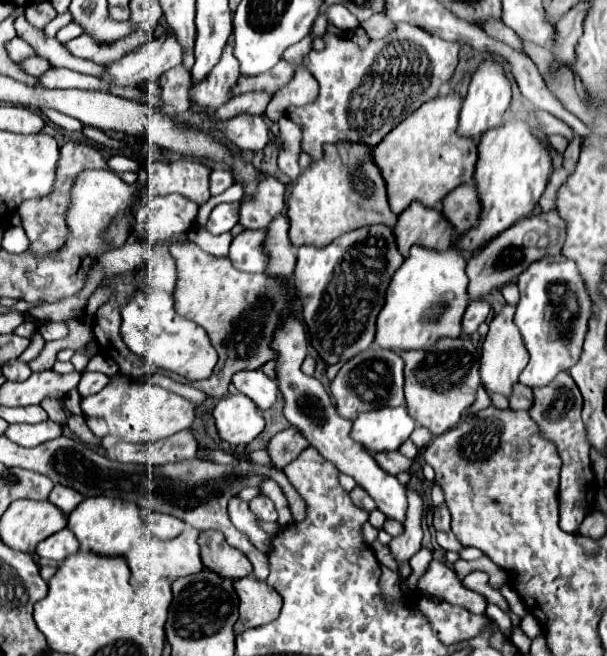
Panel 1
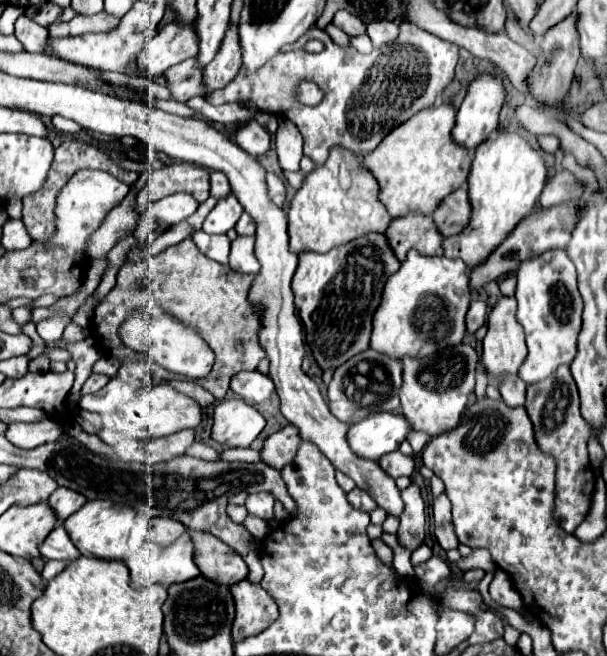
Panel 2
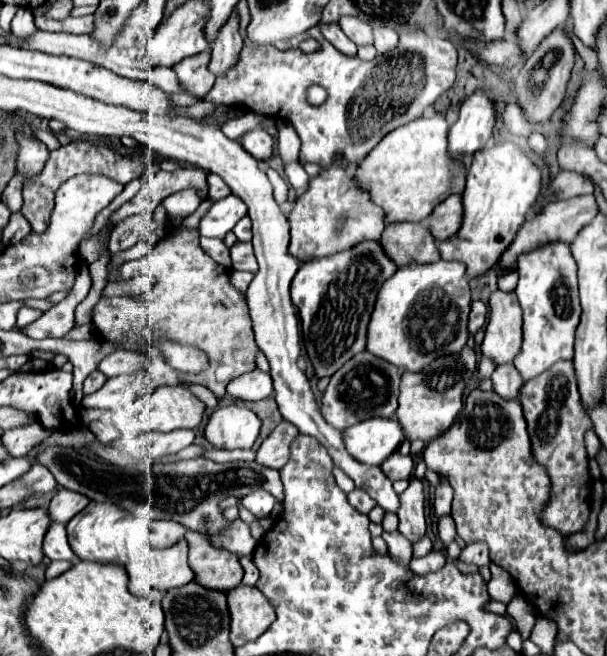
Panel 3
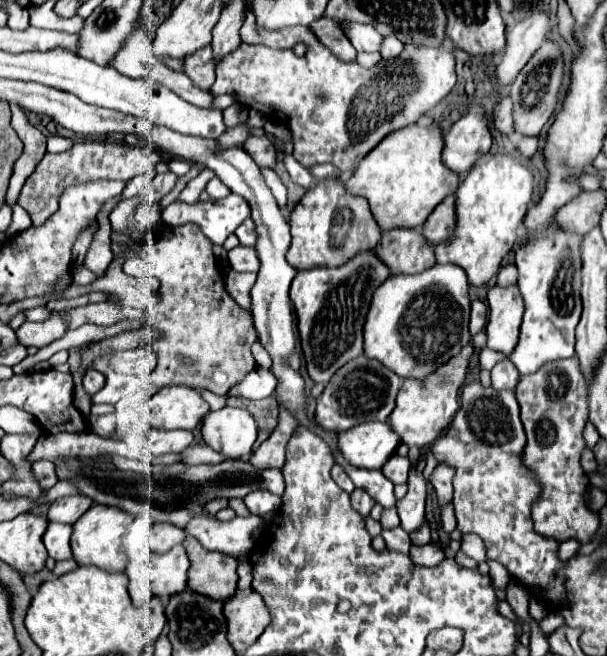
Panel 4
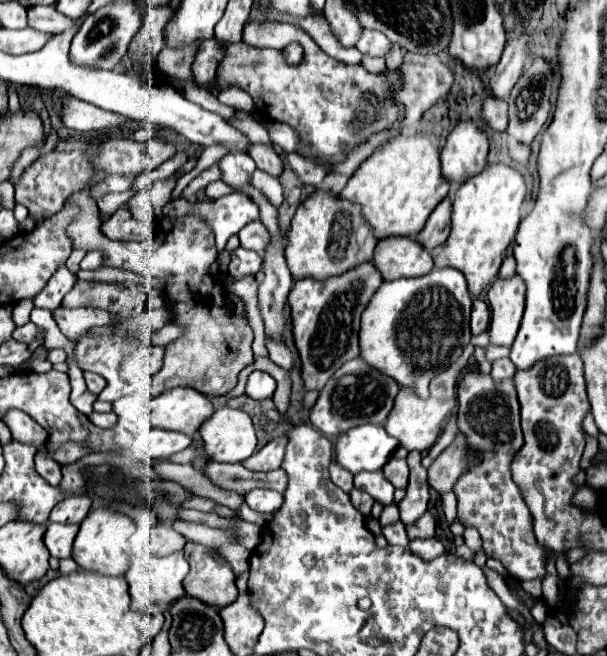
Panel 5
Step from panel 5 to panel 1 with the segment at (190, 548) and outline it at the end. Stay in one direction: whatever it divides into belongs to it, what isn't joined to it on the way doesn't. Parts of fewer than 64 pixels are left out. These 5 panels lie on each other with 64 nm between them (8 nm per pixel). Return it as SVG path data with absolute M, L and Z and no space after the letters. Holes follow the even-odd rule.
M204 532L200 538L200 550L204 566L220 572L222 576L232 576L238 580L246 574L252 574L250 560L238 548L232 548L222 532L214 532L212 540L208 540L208 532Z

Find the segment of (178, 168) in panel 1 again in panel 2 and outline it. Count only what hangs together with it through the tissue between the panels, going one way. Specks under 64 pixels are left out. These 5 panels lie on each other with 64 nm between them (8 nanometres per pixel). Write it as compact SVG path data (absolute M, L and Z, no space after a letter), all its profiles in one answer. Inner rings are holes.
M188 162L170 164L158 170L152 168L144 190L136 198L136 210L142 214L148 204L176 192L192 194L196 202L204 202L210 192L210 170Z

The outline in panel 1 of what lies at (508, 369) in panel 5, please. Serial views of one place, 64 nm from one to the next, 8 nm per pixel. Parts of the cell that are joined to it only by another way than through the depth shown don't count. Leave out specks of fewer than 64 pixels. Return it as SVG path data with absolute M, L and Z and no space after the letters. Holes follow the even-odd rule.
M516 384L512 396L510 396L510 408L512 410L530 410L534 404L534 394L532 388L524 384Z

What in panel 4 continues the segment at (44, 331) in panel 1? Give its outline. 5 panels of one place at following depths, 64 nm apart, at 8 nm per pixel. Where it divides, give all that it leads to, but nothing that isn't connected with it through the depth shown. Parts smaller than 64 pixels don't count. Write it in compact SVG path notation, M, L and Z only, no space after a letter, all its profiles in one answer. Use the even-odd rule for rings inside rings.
M78 266L72 270L72 284L74 286L88 286L94 280L96 280L96 276L86 266ZM52 312L48 320L44 322L24 322L16 334L20 336L20 342L24 346L36 346L42 348L58 338L62 338L68 330L68 320L64 318L64 312Z

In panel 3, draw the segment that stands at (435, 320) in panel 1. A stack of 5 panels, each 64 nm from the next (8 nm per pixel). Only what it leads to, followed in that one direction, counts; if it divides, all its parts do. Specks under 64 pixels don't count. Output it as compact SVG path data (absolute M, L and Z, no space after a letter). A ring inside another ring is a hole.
M410 262L404 268L398 268L390 280L384 282L384 288L380 288L380 296L376 300L376 308L372 312L372 320L368 326L368 346L366 350L388 360L390 364L396 364L398 368L414 370L422 368L424 364L430 364L436 360L436 356L458 352L466 340L468 340L468 312L470 312L470 288L468 288L468 276L462 262Z

